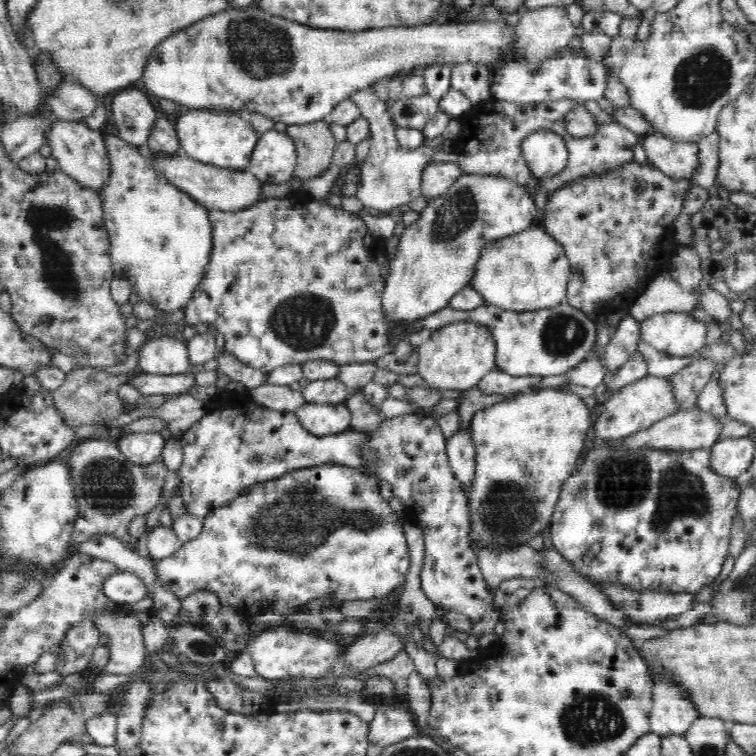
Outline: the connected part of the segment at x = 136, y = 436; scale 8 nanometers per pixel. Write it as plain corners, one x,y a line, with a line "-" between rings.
159,432
125,433
116,443
130,462
149,465
160,458
165,441

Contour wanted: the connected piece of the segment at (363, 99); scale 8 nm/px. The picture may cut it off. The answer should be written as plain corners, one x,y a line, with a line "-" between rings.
371,89
354,94
352,100
360,108
362,117
370,124
371,141
369,154
360,163
361,183
356,197
362,202
364,209
379,214
390,210
397,211
398,207
403,205
408,206
411,201
422,196
422,171
430,158
443,146
434,148
422,144
410,153
404,151
396,139
396,127
387,110
387,102
380,101

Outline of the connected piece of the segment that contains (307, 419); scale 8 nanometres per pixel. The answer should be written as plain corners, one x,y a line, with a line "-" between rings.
305,402
294,413
302,428
318,437
345,432
351,424
351,414
345,403
320,405

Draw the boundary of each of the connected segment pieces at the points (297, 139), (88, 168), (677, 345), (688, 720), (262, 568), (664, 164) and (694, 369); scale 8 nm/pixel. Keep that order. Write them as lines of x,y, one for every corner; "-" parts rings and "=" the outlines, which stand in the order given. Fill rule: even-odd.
320,121
310,122
304,126
288,126
285,131
296,145
297,163
293,170
293,176
302,180
320,176
327,170
332,162
332,154
334,154
334,146
338,144
330,131
328,122
=
59,121
52,123
46,139
51,148
51,156
57,160
59,170
92,191
103,190
102,186
106,186
106,180
110,178
110,159
106,154
101,131
91,130
82,121
=
663,312
640,321
641,341
645,341
660,353
672,357
690,357
707,344
707,323
697,320
690,313
=
649,674
651,677
653,688
653,708
649,714
650,730
660,738
672,735
686,734
691,724
698,718
698,709
694,708
694,701
690,701
690,697
686,696
686,692
682,692
679,686
667,674
661,677
655,677
655,674
=
318,465
310,469
298,469
296,472
286,473
284,477
277,478
276,481
264,481
262,486
254,486
254,490
250,490
250,494
242,494
242,498
233,498
229,502
230,506
222,506
222,510
214,509
214,514
210,518
206,516
203,521
202,534
192,542
183,544
182,548
172,554
172,557
164,557
162,560
153,560
158,581
162,583
162,587
176,594
178,599
182,600
190,593
197,590
210,590
216,593
222,608
236,608
240,614
262,615
262,612
280,612
282,610
294,612
298,606
310,602
310,600
318,600
318,598
330,598
334,600
372,600
372,598
380,599
380,596
388,596
396,586
400,586
406,576
410,566
410,552
408,544
404,536
404,514
394,514
394,509
390,507
390,503
384,500
384,497
378,490
378,479
367,475
363,470
353,469
346,465
=
661,133
642,137
649,164
672,179
690,179
698,166
699,148
695,142
674,141
=
700,358
668,377
672,382
677,402
680,402
680,410
686,411
697,407
698,394
710,381
715,366
716,362
713,360

